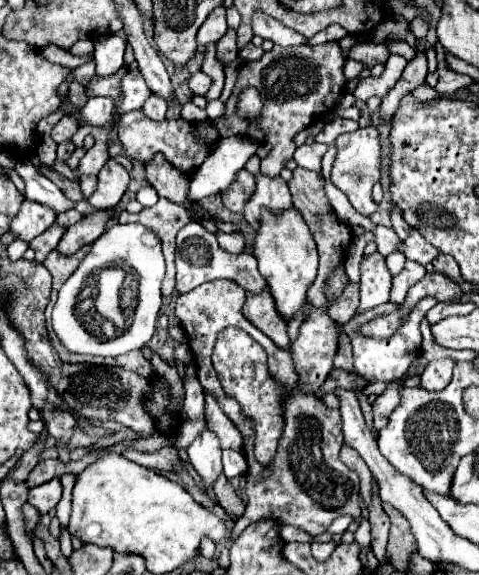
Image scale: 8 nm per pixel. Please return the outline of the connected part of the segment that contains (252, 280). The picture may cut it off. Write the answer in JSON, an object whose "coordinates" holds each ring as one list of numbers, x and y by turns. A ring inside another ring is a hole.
{"coordinates":[[188,222,180,232,178,232,178,248,176,248,176,286,175,289,180,294,186,294,190,290,194,290,196,286,204,284,204,282,212,282,218,278,228,278,238,282,244,290,250,292,260,292,266,282,262,278,262,274,258,272,258,262,252,254,228,254,226,250,222,250,216,242,216,236,212,232,208,232,200,222]]}

